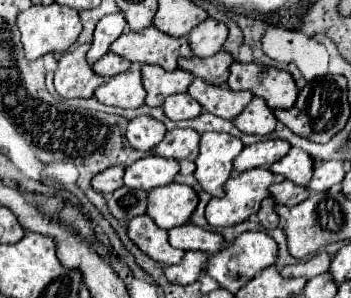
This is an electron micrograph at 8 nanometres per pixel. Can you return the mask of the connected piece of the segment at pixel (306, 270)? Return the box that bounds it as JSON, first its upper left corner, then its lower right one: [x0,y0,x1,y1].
[281,253,331,279]

